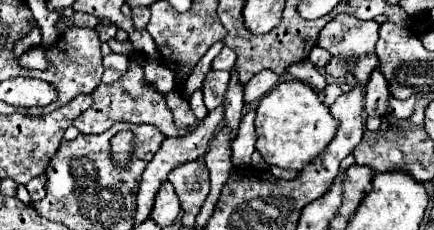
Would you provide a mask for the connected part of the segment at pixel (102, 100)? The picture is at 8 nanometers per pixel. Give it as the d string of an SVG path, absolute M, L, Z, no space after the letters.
M130 57L130 67L128 71L114 83L110 85L98 85L92 93L94 105L92 109L86 109L80 117L76 117L74 127L80 133L104 133L108 131L116 121L130 121L130 123L152 123L158 129L162 129L162 133L166 137L184 137L190 129L178 129L174 119L172 119L172 111L166 105L166 97L162 93L158 93L152 85L148 85L144 81L144 69L142 63L136 57Z

